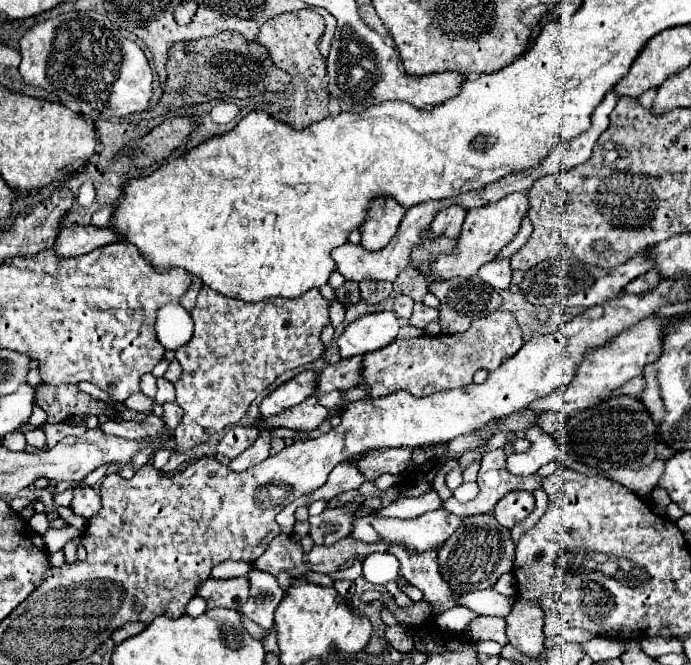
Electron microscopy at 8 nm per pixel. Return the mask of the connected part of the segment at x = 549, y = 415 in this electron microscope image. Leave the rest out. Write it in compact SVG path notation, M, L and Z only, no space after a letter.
M545 412L538 418L537 424L546 433L552 435L556 431L557 417L553 412Z

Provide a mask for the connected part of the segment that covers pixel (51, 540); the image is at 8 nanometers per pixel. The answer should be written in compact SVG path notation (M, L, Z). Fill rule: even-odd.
M63 526L63 528L49 528L45 534L43 534L43 542L45 542L45 548L47 552L57 552L57 550L63 550L63 546L75 538L75 536L81 536L81 530L77 530L75 526Z

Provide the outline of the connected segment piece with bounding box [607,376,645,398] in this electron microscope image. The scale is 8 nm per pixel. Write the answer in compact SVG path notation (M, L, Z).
M637 376L637 378L633 378L633 380L629 380L627 384L623 384L621 388L617 388L613 394L607 394L607 398L611 398L611 396L621 396L621 394L625 394L625 396L637 396L643 388L645 388L645 380L643 380L641 376Z

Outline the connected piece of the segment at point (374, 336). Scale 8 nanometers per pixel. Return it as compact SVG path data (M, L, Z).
M373 312L351 322L337 338L341 358L375 352L395 340L399 322L393 312Z

